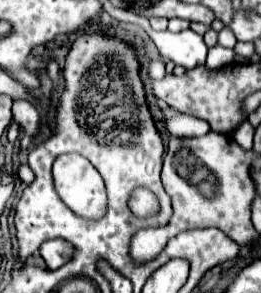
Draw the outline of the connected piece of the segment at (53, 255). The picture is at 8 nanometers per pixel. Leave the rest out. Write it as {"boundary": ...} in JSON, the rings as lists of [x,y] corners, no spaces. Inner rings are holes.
{"boundary":[[[51,239],[41,245],[41,257],[45,259],[49,269],[57,269],[59,265],[65,265],[73,253],[75,247],[71,247],[71,243],[67,243],[65,239]]]}

